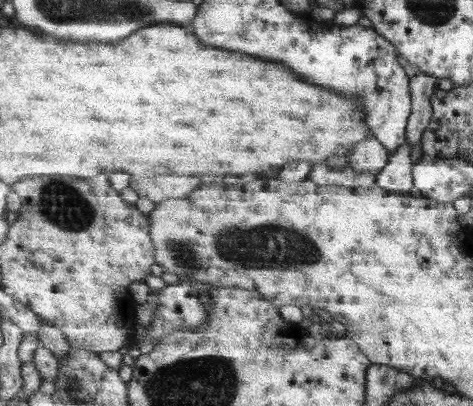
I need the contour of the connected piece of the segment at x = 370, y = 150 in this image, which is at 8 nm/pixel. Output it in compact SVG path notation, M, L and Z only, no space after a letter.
M368 138L361 142L350 157L350 166L356 172L373 173L378 176L389 164L393 152L390 151L379 139Z

